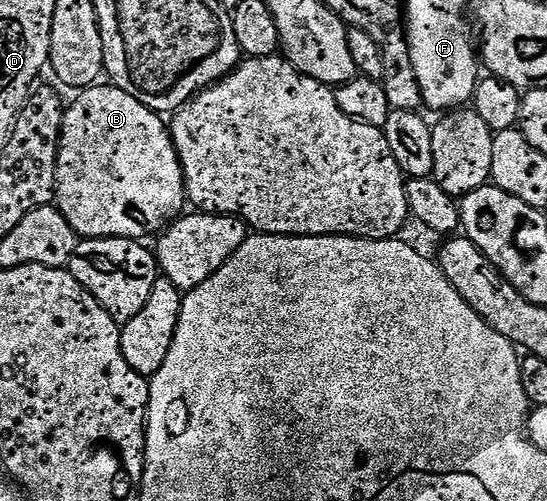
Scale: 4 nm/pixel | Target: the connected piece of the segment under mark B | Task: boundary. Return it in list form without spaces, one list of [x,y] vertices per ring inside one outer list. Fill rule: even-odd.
[[[94,85],[68,104],[57,162],[59,210],[85,239],[135,239],[156,236],[186,210],[187,180],[173,136],[160,114],[142,103],[132,90]]]

